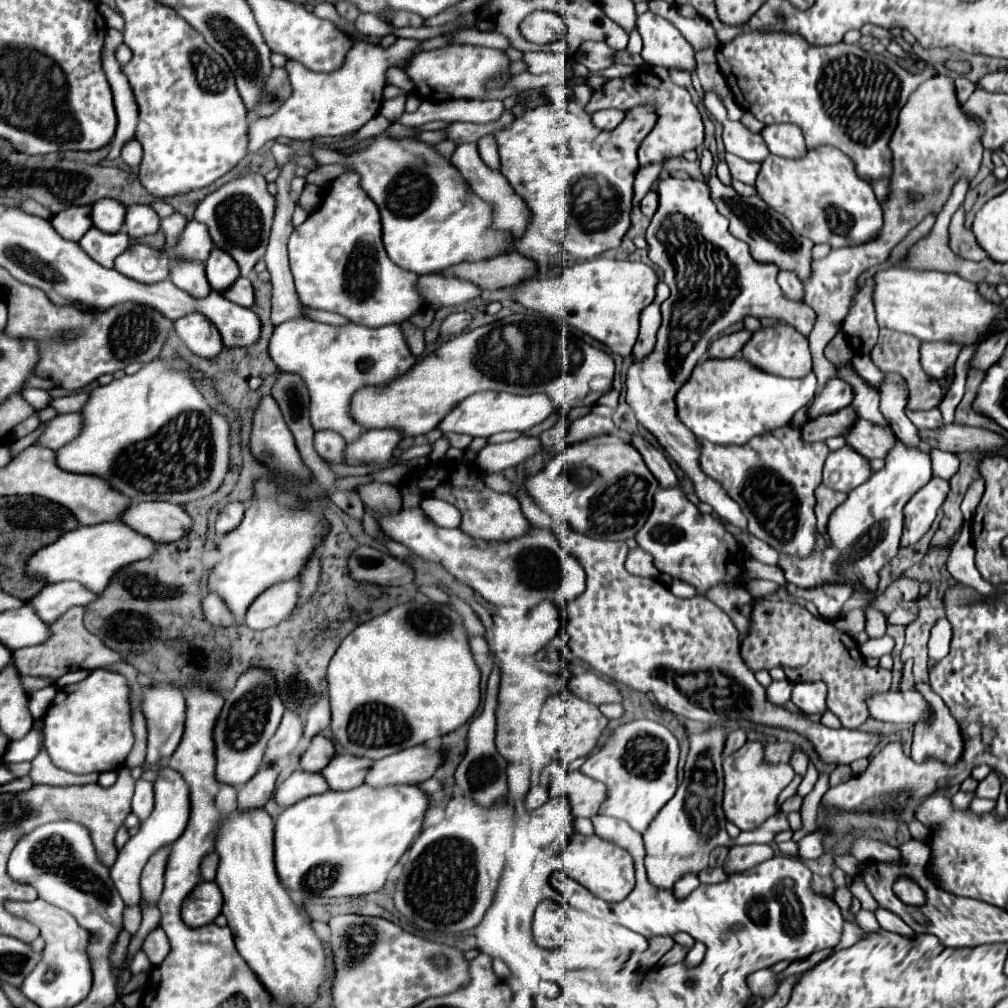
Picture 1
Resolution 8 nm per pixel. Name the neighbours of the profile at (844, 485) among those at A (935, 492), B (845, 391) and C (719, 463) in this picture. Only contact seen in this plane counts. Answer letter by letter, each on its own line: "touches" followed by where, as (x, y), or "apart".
A: apart
B: apart
C: touches (823, 467)

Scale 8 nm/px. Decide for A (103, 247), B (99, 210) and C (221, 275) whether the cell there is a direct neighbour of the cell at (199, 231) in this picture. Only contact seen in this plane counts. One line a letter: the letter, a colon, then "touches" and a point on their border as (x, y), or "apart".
A: apart
B: apart
C: touches (209, 253)

